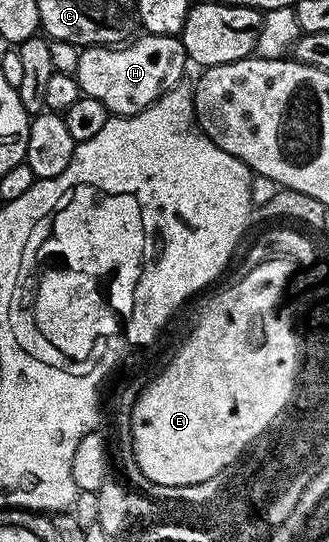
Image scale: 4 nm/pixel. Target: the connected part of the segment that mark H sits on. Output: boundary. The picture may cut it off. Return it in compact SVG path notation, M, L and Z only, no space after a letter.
M145 33L120 47L84 46L75 76L84 96L99 99L99 103L103 103L110 114L130 117L156 105L165 93L182 84L184 77L181 76L185 73L185 65L187 66L187 58L180 36Z

